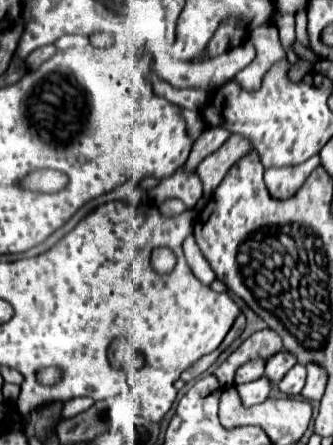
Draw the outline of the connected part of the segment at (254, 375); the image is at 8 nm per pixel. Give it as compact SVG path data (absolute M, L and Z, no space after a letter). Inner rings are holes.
M253 360L253 362L247 362L243 364L237 374L235 374L235 386L239 384L247 384L251 380L259 380L259 376L263 376L263 368L265 368L265 362L263 360Z

